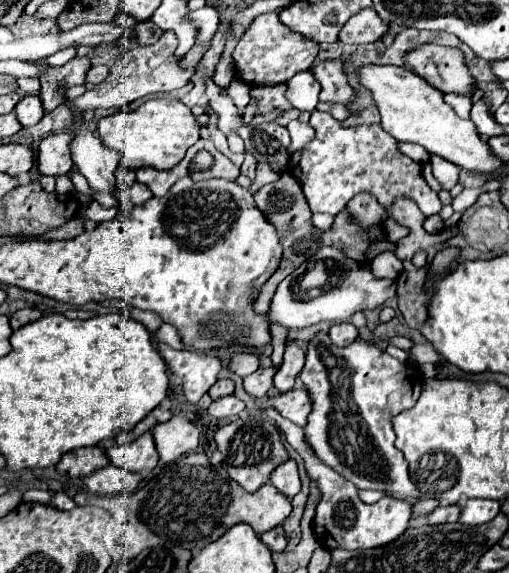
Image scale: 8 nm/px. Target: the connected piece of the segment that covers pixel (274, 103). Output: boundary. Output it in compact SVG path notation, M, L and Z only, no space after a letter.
M285 83L273 85L273 87L251 87L251 95L259 97L259 109L257 113L267 113L271 109L291 109L291 103L285 99Z

